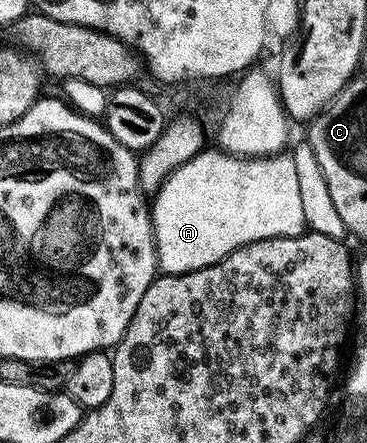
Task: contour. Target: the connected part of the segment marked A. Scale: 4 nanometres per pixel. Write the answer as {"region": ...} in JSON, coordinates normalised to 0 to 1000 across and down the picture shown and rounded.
{"region":[[[559,334],[545,345],[531,348],[507,370],[488,375],[474,391],[452,404],[425,431],[409,456],[414,479],[414,519],[425,528],[425,596],[450,619],[504,619],[529,614],[540,605],[583,600],[602,591],[627,569],[659,560],[684,546],[700,546],[717,537],[798,537],[831,526],[834,508],[823,479],[820,429],[812,424],[809,381],[793,345],[766,343],[728,352],[646,352],[640,348],[613,348],[597,334]]]}

